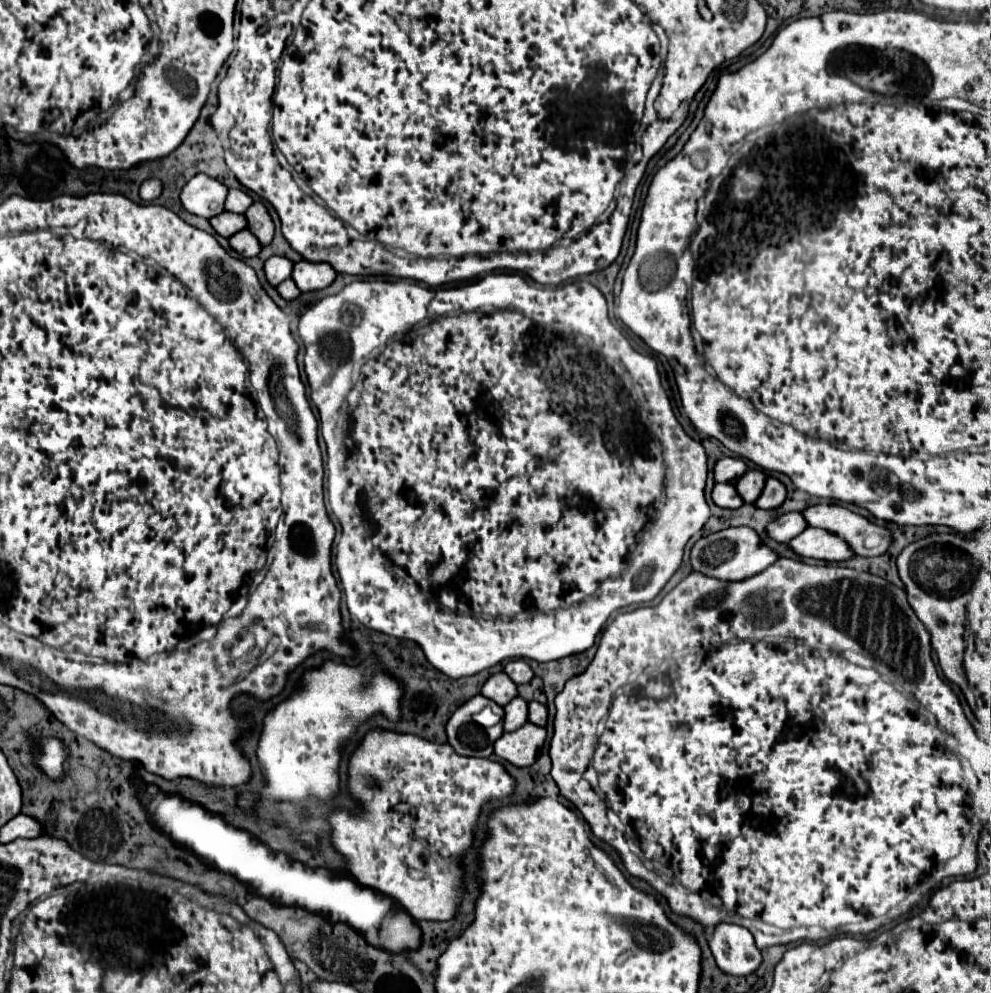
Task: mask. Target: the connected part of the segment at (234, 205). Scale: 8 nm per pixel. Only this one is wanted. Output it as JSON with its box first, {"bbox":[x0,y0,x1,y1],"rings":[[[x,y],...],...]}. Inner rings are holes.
{"bbox":[226,189,254,213],"rings":[[[230,189],[228,197],[226,197],[226,211],[244,213],[252,203],[254,203],[254,199],[246,191],[242,191],[242,189]]]}

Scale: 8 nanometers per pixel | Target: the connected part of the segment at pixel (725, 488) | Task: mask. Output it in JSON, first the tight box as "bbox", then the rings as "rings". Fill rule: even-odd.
{"bbox":[712,483,744,509],"rings":[[[716,483],[712,491],[712,501],[718,507],[726,507],[726,509],[738,509],[744,503],[732,483]]]}

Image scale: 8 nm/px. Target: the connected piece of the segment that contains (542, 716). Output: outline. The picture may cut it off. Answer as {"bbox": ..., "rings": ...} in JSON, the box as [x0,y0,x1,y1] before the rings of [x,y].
{"bbox":[528,701,548,727],"rings":[[[532,701],[532,703],[528,703],[528,709],[530,709],[528,711],[528,721],[544,727],[546,721],[548,721],[548,709],[546,709],[546,705]]]}

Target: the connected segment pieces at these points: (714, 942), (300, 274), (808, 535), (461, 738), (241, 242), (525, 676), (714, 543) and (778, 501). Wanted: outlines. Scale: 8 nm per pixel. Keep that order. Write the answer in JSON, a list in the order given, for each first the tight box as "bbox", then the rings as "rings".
[{"bbox":[708,925,762,977],"rings":[[[716,925],[708,945],[718,967],[728,975],[744,977],[760,967],[762,951],[756,947],[752,933],[740,925]]]},{"bbox":[292,261,336,293],"rings":[[[298,261],[292,271],[292,279],[298,285],[302,293],[306,291],[318,291],[332,285],[336,279],[336,271],[332,265],[326,263],[310,263],[310,261]]]},{"bbox":[788,529,856,561],"rings":[[[804,529],[798,537],[788,543],[798,555],[814,557],[824,561],[846,561],[852,559],[856,553],[840,541],[840,537],[832,537],[832,533],[824,533],[822,529]]]},{"bbox":[446,695,504,757],"rings":[[[474,695],[468,699],[446,723],[448,743],[454,747],[458,755],[472,755],[472,757],[490,757],[494,751],[494,741],[504,733],[502,723],[494,727],[482,727],[472,721],[472,715],[482,711],[486,705],[494,709],[496,715],[504,715],[504,709],[494,701],[486,699],[484,695]]]},{"bbox":[230,229,262,257],"rings":[[[248,229],[244,231],[238,231],[232,239],[230,239],[230,245],[242,253],[244,257],[256,257],[262,247],[260,247],[260,241],[256,241],[256,237],[252,237],[252,233],[248,233]]]},{"bbox":[504,659,534,685],"rings":[[[522,659],[508,661],[506,667],[504,667],[504,673],[506,673],[514,683],[518,683],[518,685],[520,685],[520,683],[528,683],[528,681],[534,677],[530,665],[528,665],[526,661],[522,661]]]},{"bbox":[690,527,780,581],"rings":[[[728,527],[724,531],[702,537],[700,541],[696,541],[696,545],[692,547],[692,555],[690,555],[694,571],[700,571],[704,575],[710,575],[722,581],[740,581],[740,579],[752,577],[764,571],[766,567],[774,565],[778,559],[780,559],[778,553],[770,549],[768,545],[764,545],[758,533],[750,527]]]},{"bbox":[756,477,786,509],"rings":[[[768,477],[766,487],[756,505],[760,505],[760,509],[776,509],[784,503],[784,497],[786,497],[786,487],[776,477]]]}]

